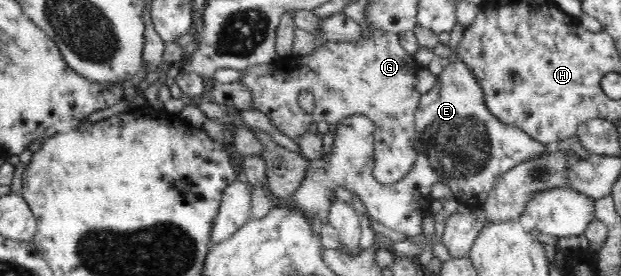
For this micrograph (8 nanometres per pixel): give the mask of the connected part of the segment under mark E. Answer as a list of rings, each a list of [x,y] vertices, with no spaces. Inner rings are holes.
[[[463,60],[451,61],[442,73],[437,77],[433,87],[424,94],[420,94],[420,103],[417,107],[412,134],[412,147],[415,157],[412,159],[411,168],[397,182],[383,183],[375,178],[374,158],[374,121],[363,114],[355,114],[343,119],[337,126],[334,135],[334,147],[324,159],[312,160],[311,171],[297,192],[295,206],[302,207],[311,215],[311,219],[320,217],[324,223],[330,205],[329,197],[333,196],[335,187],[344,187],[356,192],[363,204],[369,210],[371,218],[380,222],[393,231],[404,235],[407,240],[419,237],[422,234],[424,216],[436,208],[432,201],[431,192],[437,183],[441,183],[459,199],[465,196],[474,196],[483,206],[486,203],[488,193],[494,185],[499,174],[506,173],[511,166],[517,165],[524,158],[532,154],[543,153],[545,144],[531,137],[518,127],[503,123],[495,117],[487,107],[485,94],[480,81]]]

